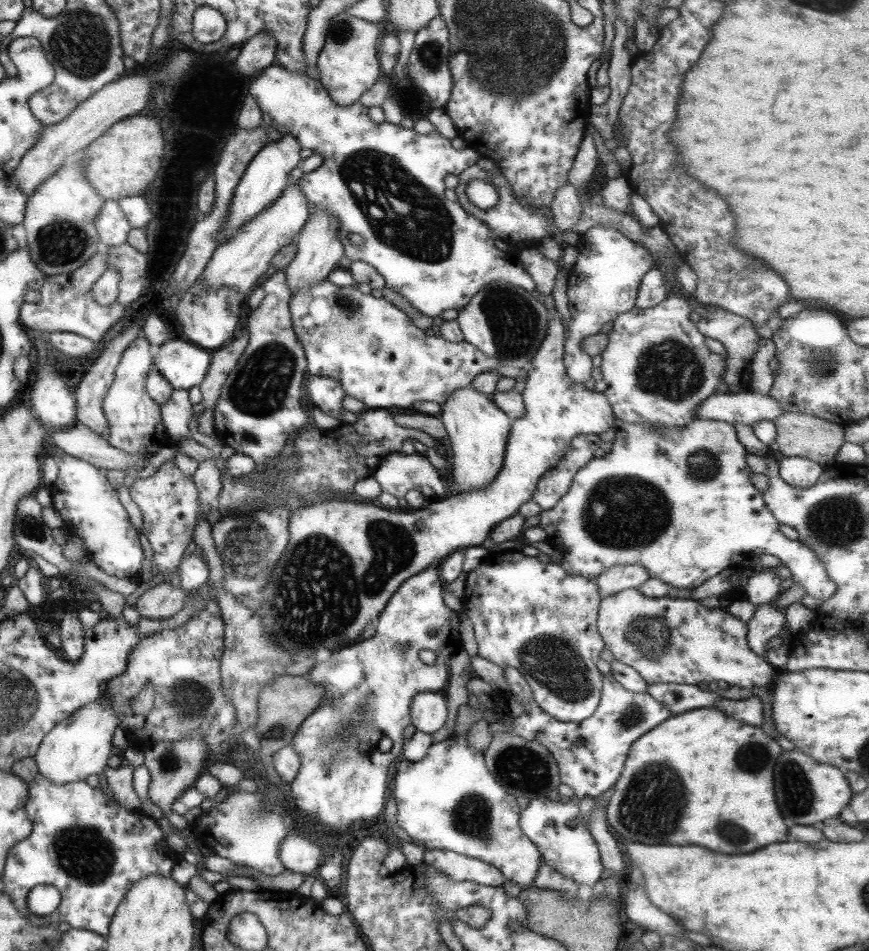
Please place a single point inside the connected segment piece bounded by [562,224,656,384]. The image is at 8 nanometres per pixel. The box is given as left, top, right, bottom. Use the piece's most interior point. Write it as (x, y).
(603, 282)

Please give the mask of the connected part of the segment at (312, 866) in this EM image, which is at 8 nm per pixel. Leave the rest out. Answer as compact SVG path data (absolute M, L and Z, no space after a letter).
M297 831L289 833L279 843L279 862L285 870L295 874L316 875L325 852Z

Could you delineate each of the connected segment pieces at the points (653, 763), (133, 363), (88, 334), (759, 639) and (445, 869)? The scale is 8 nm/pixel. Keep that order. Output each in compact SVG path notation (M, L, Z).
M697 708L691 712L681 712L673 718L667 718L662 723L657 724L655 728L644 732L631 746L627 753L624 767L619 778L613 784L606 806L606 822L612 832L619 838L625 838L631 842L641 842L641 844L695 844L695 846L703 846L709 848L713 852L723 852L723 854L735 854L735 852L753 852L757 848L763 848L765 844L771 842L781 842L787 838L787 828L783 824L783 818L779 814L779 808L775 804L775 796L773 796L773 766L777 756L781 754L781 748L785 746L783 742L775 742L771 737L765 736L760 728L747 726L739 720L733 720L729 716L725 716L723 712L715 710L715 708Z
M139 336L129 343L121 353L113 380L101 400L101 409L109 427L107 442L129 455L139 457L153 456L161 446L175 445L166 436L160 405L153 402L145 392L146 379L149 378L149 372L153 367L151 358L149 343L145 337Z
M69 275L45 276L39 289L41 300L37 303L23 302L21 310L18 312L19 322L32 332L43 334L51 332L71 332L79 334L83 338L88 338L94 343L103 340L103 334L113 328L117 322L123 320L125 310L119 303L113 301L107 306L99 306L93 301L91 293L83 293L81 296L72 296L72 285Z
M773 602L757 605L746 623L746 641L749 649L764 658L769 638L777 636L786 624L784 611L775 609Z
M444 850L424 851L423 862L429 864L439 872L445 874L453 882L471 880L477 884L490 887L502 886L504 878L491 863L467 858L455 852Z

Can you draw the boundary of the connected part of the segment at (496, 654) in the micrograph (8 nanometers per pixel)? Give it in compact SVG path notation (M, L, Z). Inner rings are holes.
M489 548L485 559L473 570L467 572L464 578L463 606L473 626L473 638L475 639L475 643L477 643L477 655L499 666L499 668L511 667L519 672L531 689L533 701L543 709L543 712L551 716L551 718L570 723L578 723L585 720L596 709L603 684L601 682L601 674L596 667L599 652L604 648L603 641L599 636L596 626L598 606L601 600L599 593L597 585L591 579L587 579L581 575L567 575L557 561L543 564L543 562L539 562L535 557L530 558L529 556L524 556L521 551Z

